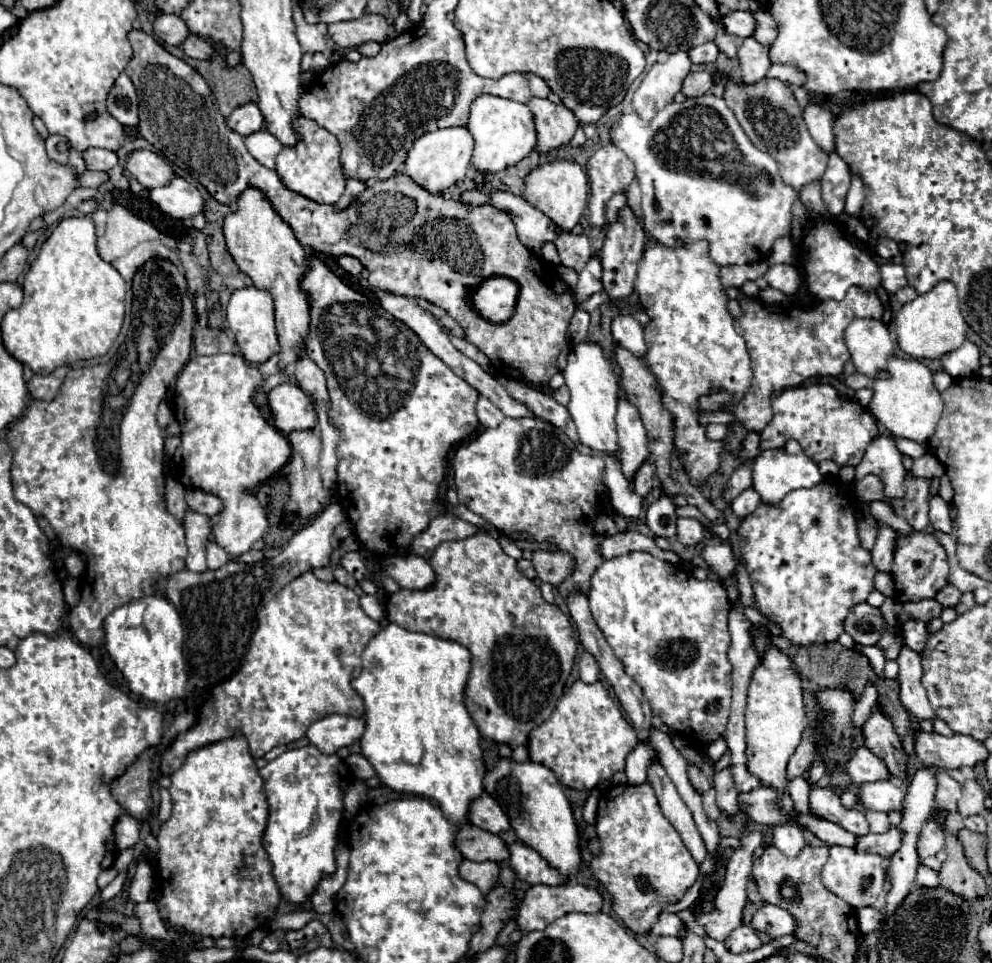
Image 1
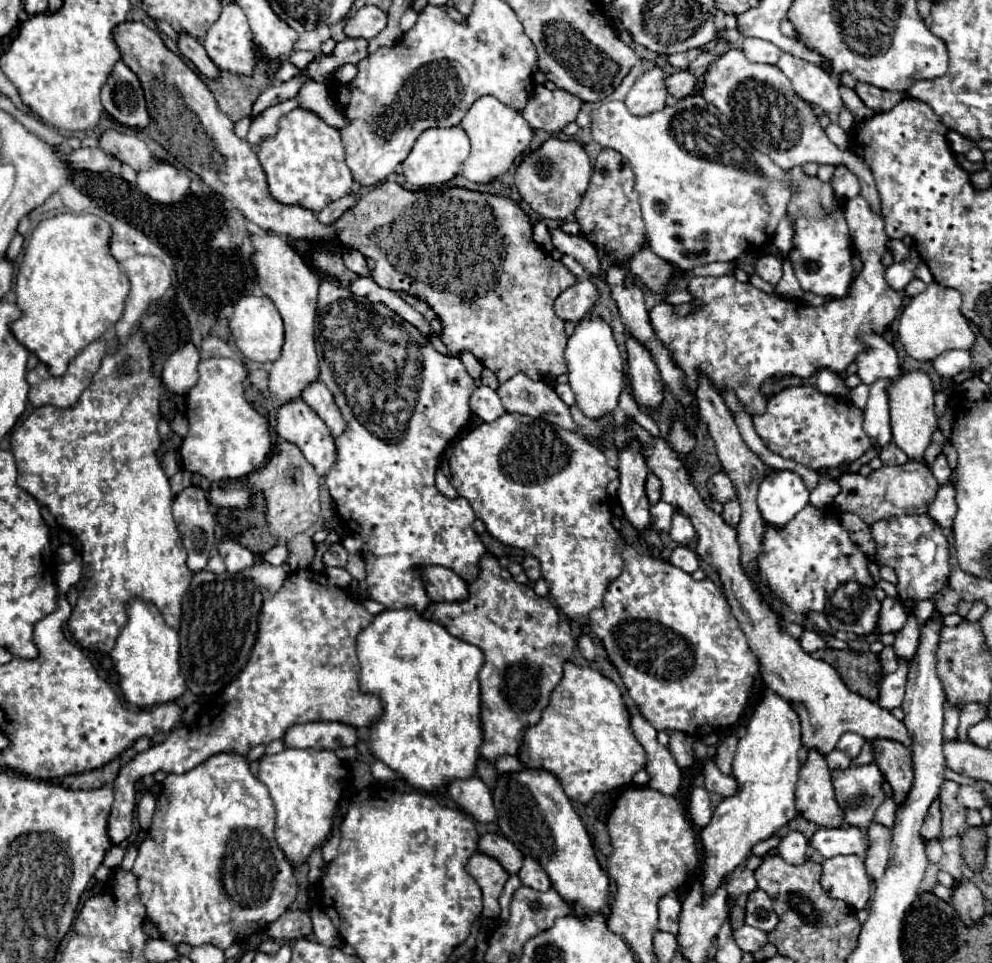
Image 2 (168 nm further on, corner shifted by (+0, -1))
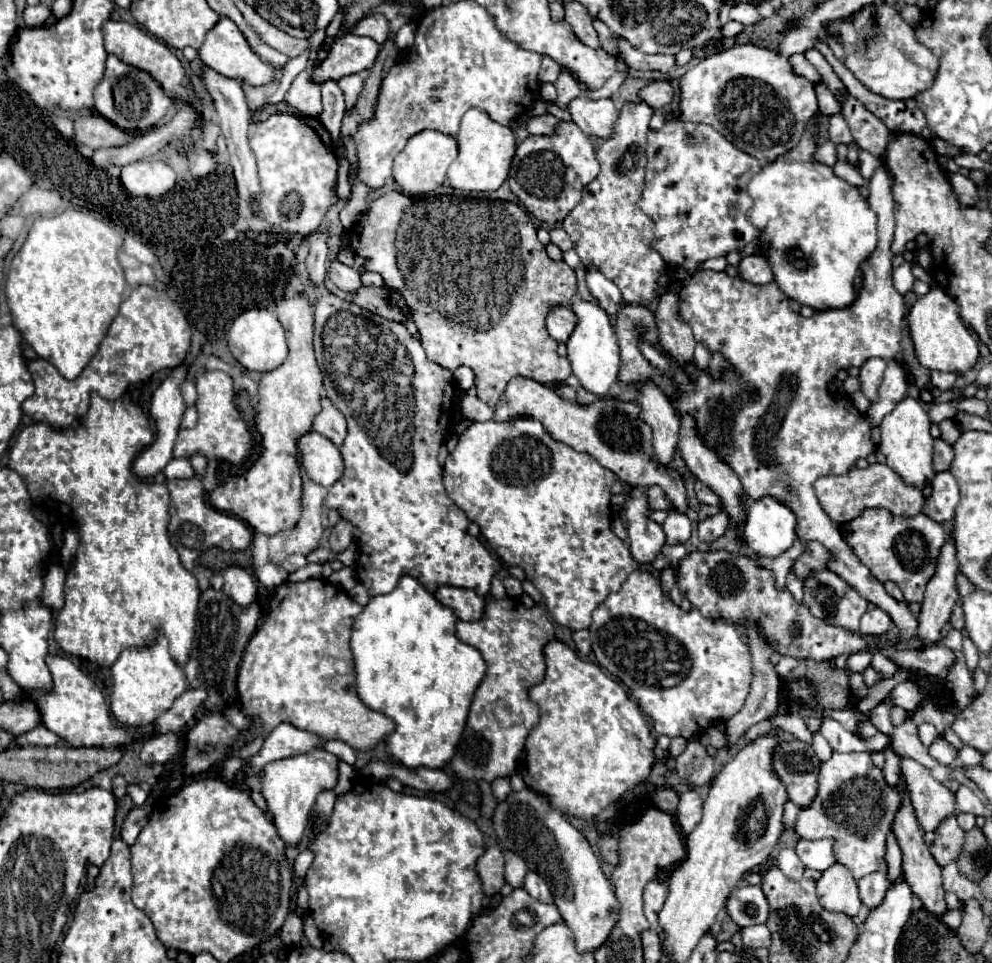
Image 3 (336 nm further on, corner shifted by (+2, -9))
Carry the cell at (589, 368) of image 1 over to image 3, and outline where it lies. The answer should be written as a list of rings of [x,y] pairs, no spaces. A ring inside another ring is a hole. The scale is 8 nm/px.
[[[575,301],[575,303],[571,303],[571,309],[577,315],[577,325],[567,341],[567,355],[569,355],[567,359],[573,367],[573,373],[577,375],[579,383],[587,391],[591,391],[595,395],[605,395],[609,391],[609,387],[617,381],[619,363],[621,363],[619,343],[613,333],[611,317],[593,301]]]

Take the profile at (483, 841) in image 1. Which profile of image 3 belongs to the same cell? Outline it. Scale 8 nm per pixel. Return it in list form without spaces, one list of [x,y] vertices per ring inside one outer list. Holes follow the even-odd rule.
[[[505,851],[505,881],[511,887],[523,887],[523,879],[527,875],[527,865],[513,851]]]

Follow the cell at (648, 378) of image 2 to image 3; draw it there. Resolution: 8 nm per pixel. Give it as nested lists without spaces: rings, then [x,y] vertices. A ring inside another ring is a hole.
[[[645,381],[643,389],[637,395],[637,403],[643,407],[643,421],[653,429],[653,447],[655,455],[663,465],[673,461],[673,455],[679,445],[679,417],[669,403],[669,399],[655,387],[655,383]]]

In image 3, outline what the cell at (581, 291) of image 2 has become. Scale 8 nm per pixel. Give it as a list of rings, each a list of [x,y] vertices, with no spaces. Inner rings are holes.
[[[557,307],[547,315],[547,333],[557,343],[567,343],[573,329],[575,329],[575,315],[571,315],[571,307]]]

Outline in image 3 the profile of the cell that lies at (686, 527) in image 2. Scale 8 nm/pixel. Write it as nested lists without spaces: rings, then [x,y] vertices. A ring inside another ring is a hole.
[[[677,509],[669,511],[669,517],[665,519],[665,523],[661,527],[663,527],[663,533],[665,533],[669,545],[685,543],[691,535],[691,521],[687,519],[685,513],[679,513]]]

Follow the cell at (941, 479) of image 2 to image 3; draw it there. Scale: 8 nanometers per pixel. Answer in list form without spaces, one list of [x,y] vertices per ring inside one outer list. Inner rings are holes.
[[[937,437],[935,439],[935,453],[933,453],[933,469],[935,469],[935,473],[947,471],[951,461],[953,461],[953,447],[949,443],[945,443],[941,437]]]

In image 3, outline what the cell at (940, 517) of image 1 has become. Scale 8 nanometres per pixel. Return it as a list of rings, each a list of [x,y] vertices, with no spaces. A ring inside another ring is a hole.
[[[949,471],[935,473],[933,481],[933,495],[927,499],[923,513],[935,519],[937,523],[947,523],[955,515],[955,507],[959,503],[959,485]]]

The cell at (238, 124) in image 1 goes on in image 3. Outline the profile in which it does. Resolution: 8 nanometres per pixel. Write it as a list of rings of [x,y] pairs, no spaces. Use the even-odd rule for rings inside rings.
[[[355,33],[339,35],[327,59],[315,65],[313,79],[317,83],[323,83],[325,79],[339,81],[345,75],[371,69],[379,51],[381,51],[381,43],[377,43],[371,37],[359,37]]]

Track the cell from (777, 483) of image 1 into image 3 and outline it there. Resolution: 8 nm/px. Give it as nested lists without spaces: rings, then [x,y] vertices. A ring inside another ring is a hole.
[[[771,497],[753,501],[743,527],[747,551],[759,557],[779,557],[795,541],[795,515]]]

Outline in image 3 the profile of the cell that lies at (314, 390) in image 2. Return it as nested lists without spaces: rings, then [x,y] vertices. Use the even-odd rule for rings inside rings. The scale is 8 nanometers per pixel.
[[[325,397],[323,399],[323,409],[321,413],[315,417],[313,421],[313,431],[321,433],[323,437],[327,437],[329,441],[333,441],[337,447],[343,443],[345,435],[347,435],[347,423],[345,423],[345,415],[333,407],[333,403]]]

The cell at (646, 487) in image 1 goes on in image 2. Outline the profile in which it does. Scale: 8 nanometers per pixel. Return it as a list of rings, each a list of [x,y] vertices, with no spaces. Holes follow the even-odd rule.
[[[649,473],[647,475],[647,483],[645,483],[645,493],[647,493],[647,499],[649,503],[657,503],[661,499],[661,481]]]

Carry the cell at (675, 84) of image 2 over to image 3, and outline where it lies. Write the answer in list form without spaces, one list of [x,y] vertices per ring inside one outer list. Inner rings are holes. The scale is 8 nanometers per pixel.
[[[653,81],[653,83],[647,83],[643,89],[639,89],[637,95],[649,107],[661,109],[663,105],[667,105],[673,99],[675,93],[673,93],[673,87],[669,81]]]

